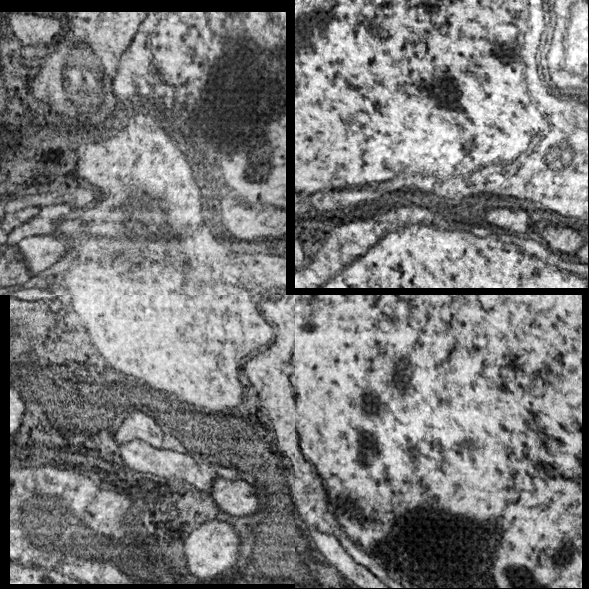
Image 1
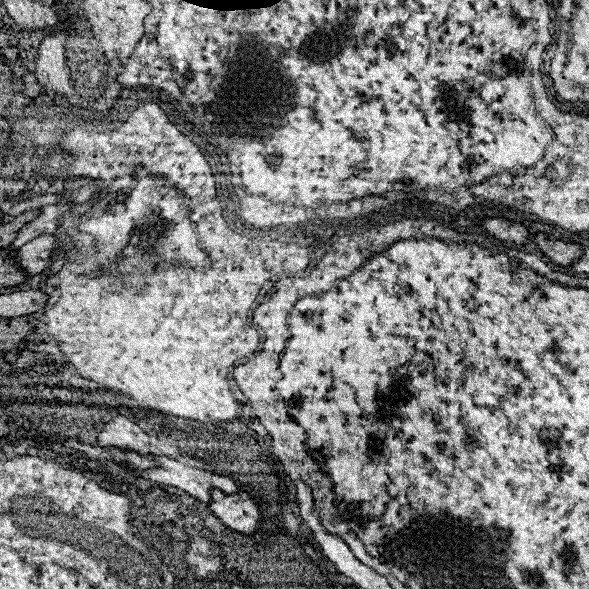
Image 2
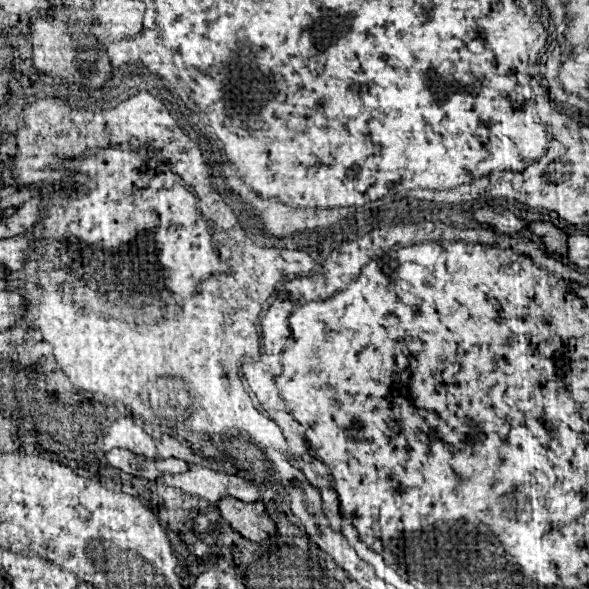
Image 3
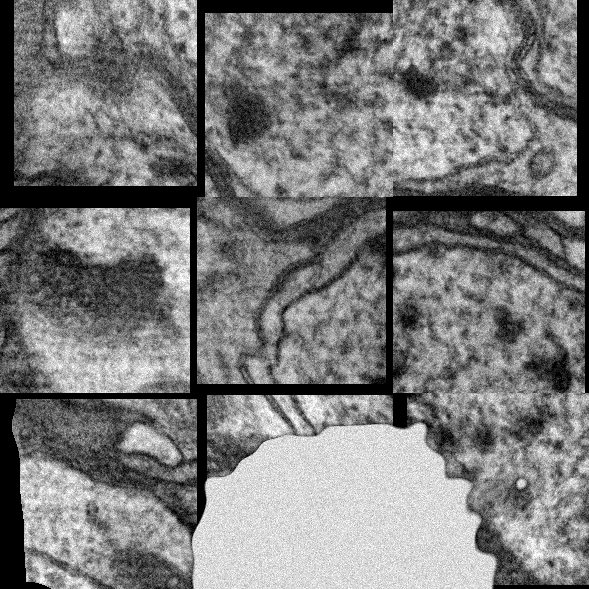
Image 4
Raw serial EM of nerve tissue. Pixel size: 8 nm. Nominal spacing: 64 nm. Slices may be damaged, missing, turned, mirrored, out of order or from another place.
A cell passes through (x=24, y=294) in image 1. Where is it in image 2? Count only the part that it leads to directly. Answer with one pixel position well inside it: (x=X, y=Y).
(x=25, y=302)

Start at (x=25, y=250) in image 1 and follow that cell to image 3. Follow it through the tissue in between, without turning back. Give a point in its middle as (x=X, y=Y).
(x=14, y=253)

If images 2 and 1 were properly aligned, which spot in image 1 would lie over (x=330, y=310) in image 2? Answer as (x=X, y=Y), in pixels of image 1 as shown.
(x=321, y=311)

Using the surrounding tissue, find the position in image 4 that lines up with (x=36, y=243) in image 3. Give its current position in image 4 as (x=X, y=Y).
(x=25, y=257)

